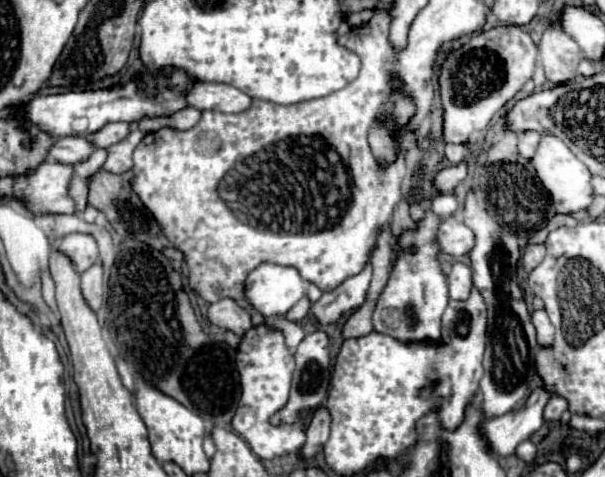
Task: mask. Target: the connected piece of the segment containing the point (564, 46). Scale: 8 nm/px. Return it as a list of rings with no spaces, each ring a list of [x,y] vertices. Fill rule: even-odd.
[[[548,27],[538,43],[542,67],[546,79],[554,85],[566,83],[576,75],[576,67],[582,59],[578,43],[558,27]]]

